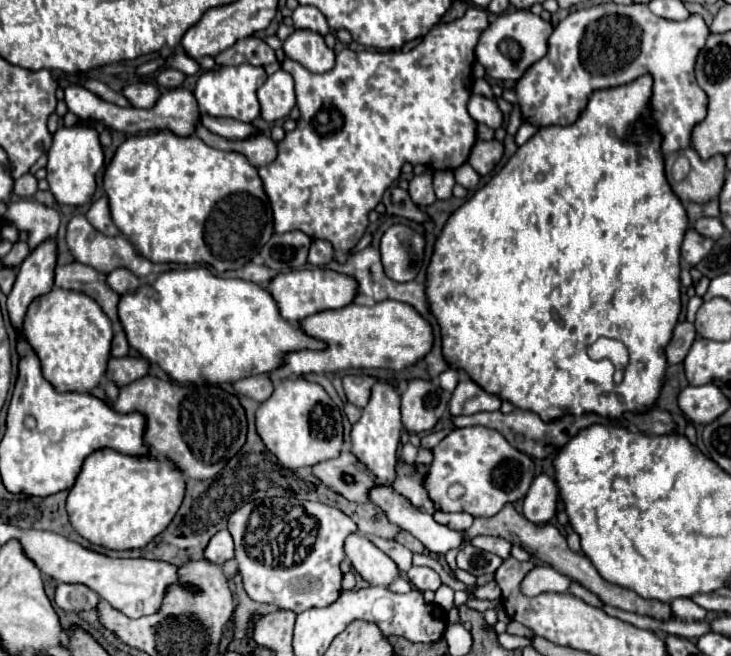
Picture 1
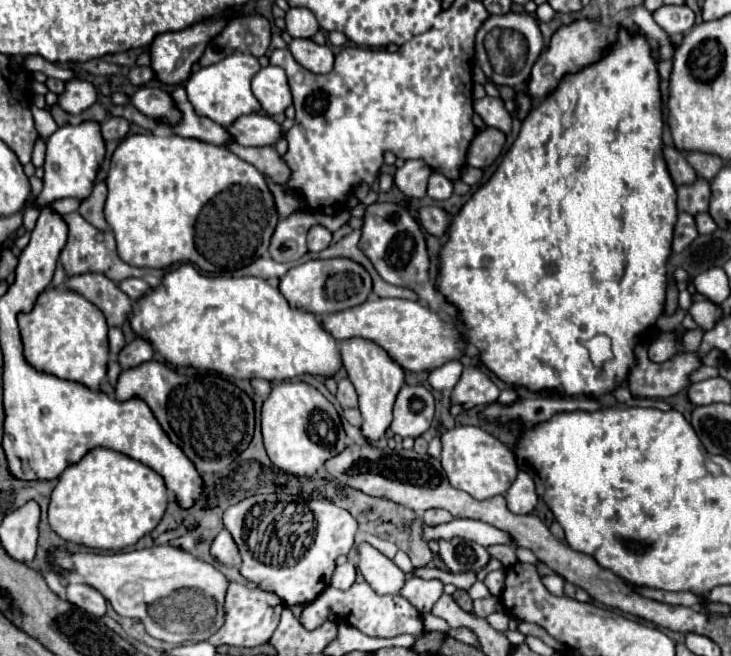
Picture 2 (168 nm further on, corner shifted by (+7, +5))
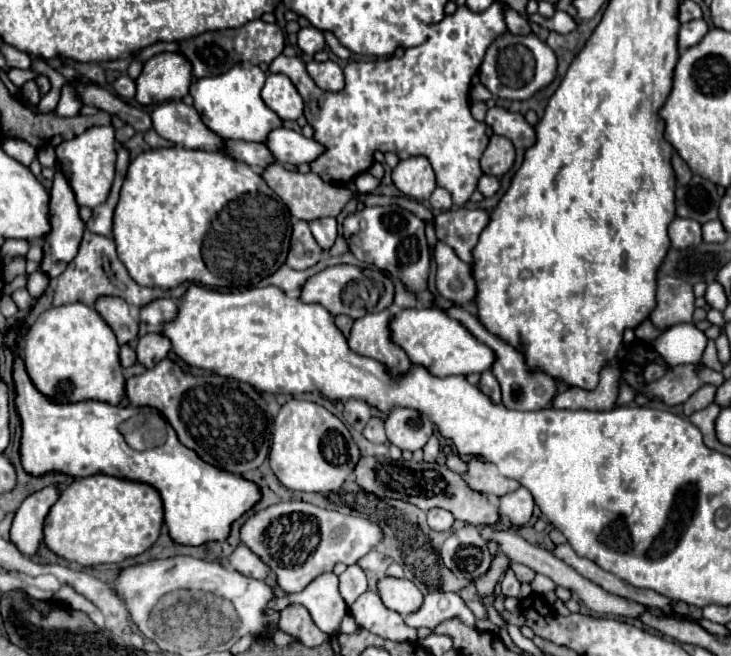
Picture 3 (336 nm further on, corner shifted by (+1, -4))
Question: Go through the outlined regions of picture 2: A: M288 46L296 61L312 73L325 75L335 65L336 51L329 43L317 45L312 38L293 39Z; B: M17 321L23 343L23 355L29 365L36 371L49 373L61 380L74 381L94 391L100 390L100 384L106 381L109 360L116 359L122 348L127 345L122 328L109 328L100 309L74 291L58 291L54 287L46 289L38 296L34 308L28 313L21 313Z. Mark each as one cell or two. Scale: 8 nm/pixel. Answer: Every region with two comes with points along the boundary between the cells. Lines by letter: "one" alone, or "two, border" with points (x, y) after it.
A: one
B: two, border (109, 328), (107, 340), (110, 358)

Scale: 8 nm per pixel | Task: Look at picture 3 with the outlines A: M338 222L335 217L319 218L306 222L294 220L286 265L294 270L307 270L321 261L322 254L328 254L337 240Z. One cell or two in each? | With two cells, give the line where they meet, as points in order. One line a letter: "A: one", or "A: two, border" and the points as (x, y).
A: two, border (309, 222), (309, 230), (322, 253)

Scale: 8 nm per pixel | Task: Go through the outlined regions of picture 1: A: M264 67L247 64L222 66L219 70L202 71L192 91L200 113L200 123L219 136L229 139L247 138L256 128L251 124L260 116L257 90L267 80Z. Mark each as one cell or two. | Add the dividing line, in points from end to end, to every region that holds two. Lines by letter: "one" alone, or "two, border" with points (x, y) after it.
A: two, border (200, 114), (209, 113), (250, 123)

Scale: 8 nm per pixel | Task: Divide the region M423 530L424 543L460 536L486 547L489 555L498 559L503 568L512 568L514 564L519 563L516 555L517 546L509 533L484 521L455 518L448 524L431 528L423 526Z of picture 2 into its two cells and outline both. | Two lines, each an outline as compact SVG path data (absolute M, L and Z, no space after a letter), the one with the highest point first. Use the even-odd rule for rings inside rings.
M455 518L448 524L431 528L423 526L423 530L424 543L430 540L460 536L479 543L486 548L490 547L490 545L509 545L517 548L509 533L498 529L495 525L489 525L488 523L484 523L484 521L474 519Z
M490 545L487 547L489 555L498 559L504 566L503 568L512 568L514 564L519 563L516 550L517 548L509 545Z

